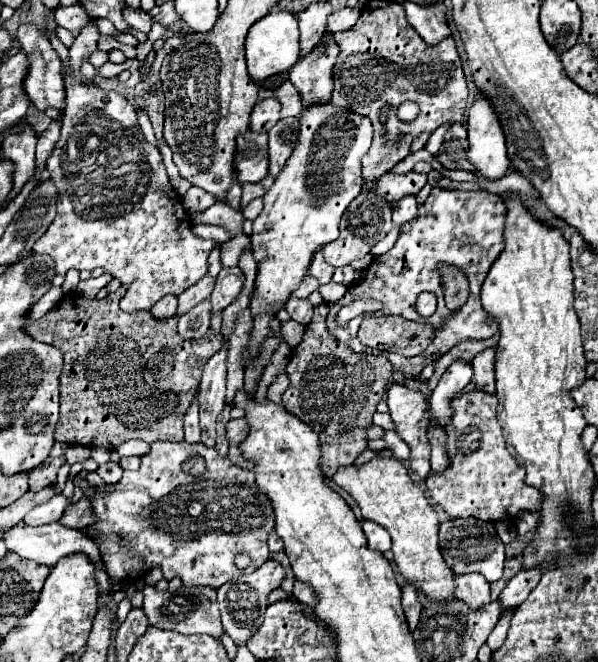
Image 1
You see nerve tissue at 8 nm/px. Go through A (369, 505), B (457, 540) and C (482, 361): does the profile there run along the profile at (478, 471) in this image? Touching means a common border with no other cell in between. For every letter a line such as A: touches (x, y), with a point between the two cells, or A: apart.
A: touches (430, 499)
B: touches (475, 518)
C: touches (485, 391)

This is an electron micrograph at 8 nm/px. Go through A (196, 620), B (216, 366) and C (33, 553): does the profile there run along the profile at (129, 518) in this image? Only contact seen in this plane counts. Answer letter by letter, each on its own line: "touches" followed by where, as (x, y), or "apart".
A: touches (200, 585)
B: touches (206, 445)
C: touches (98, 547)

